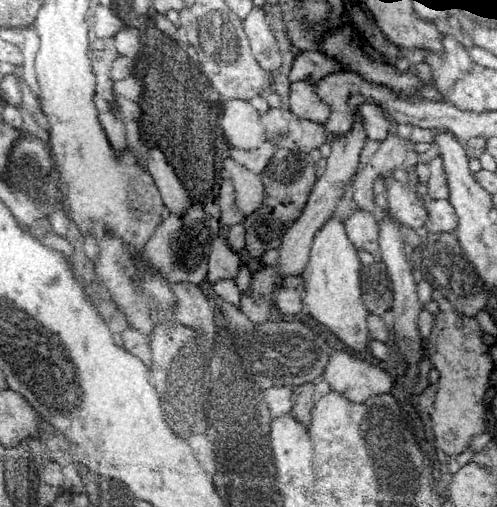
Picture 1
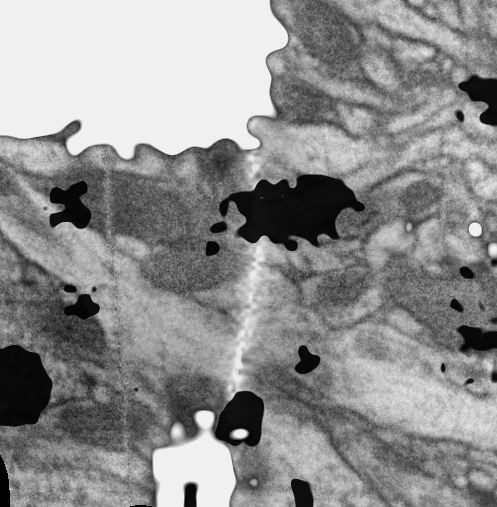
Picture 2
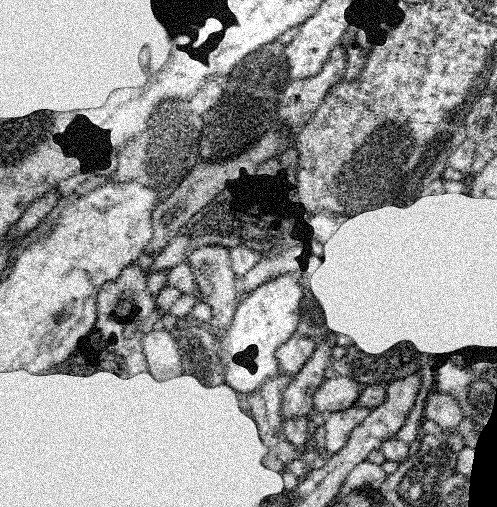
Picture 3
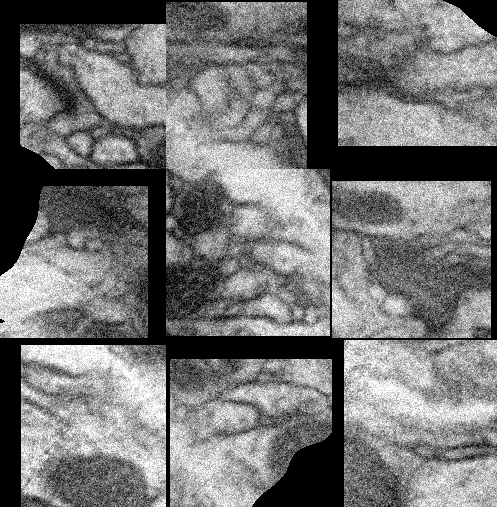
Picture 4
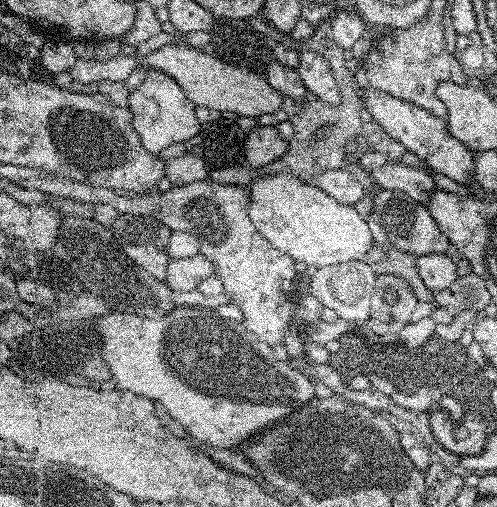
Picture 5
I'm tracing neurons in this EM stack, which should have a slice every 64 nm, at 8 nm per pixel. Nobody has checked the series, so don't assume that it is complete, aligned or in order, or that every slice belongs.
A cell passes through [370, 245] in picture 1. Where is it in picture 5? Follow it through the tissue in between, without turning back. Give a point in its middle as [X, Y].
[264, 145]

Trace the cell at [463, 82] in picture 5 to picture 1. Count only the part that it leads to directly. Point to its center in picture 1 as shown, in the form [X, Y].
[473, 88]

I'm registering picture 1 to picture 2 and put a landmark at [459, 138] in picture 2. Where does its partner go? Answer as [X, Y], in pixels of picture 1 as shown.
[350, 131]

